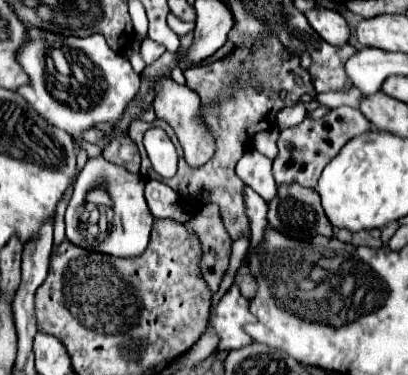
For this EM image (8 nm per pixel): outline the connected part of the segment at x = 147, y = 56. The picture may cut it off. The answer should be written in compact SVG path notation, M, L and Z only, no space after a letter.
M149 37L141 43L141 59L145 61L145 65L151 65L153 61L157 61L159 59L159 55L163 55L165 53L165 49L163 49L163 45L157 45L155 41L151 41Z

